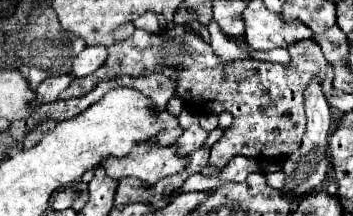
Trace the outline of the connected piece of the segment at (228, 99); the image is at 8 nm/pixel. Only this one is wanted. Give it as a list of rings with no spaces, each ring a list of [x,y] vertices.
[[[175,26],[161,36],[149,36],[141,30],[135,30],[131,38],[121,44],[113,44],[107,48],[109,58],[107,62],[93,72],[93,76],[75,78],[65,92],[59,94],[59,100],[81,98],[85,92],[91,92],[103,78],[113,80],[117,76],[143,76],[151,72],[161,72],[165,76],[177,76],[177,92],[187,106],[201,104],[209,112],[231,112],[233,124],[225,130],[219,142],[211,148],[209,164],[215,168],[225,168],[231,158],[237,154],[247,158],[285,158],[301,146],[301,136],[305,132],[305,108],[303,108],[303,90],[307,88],[309,80],[315,76],[315,70],[321,70],[321,80],[325,78],[327,60],[317,48],[315,40],[305,40],[301,44],[289,46],[291,64],[271,64],[261,60],[235,60],[223,64],[213,48],[203,42],[201,36],[195,32],[185,32],[183,26]]]

